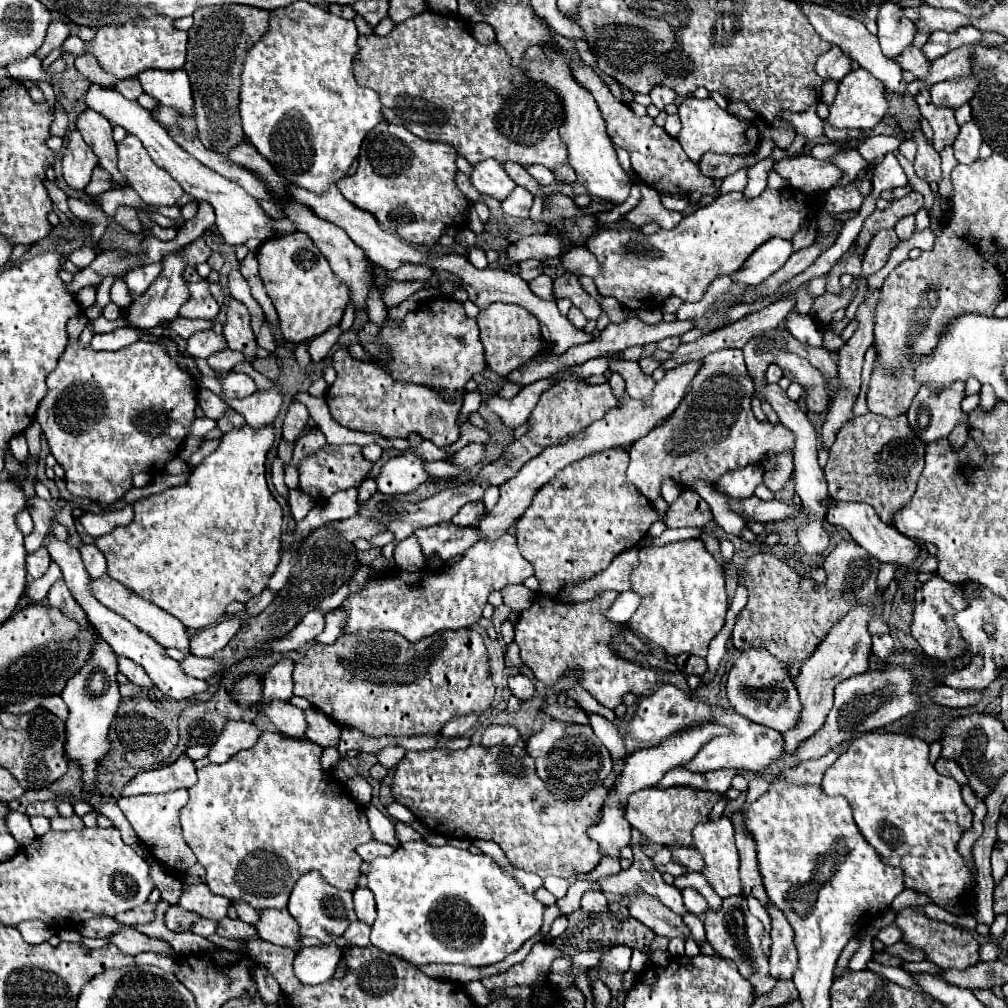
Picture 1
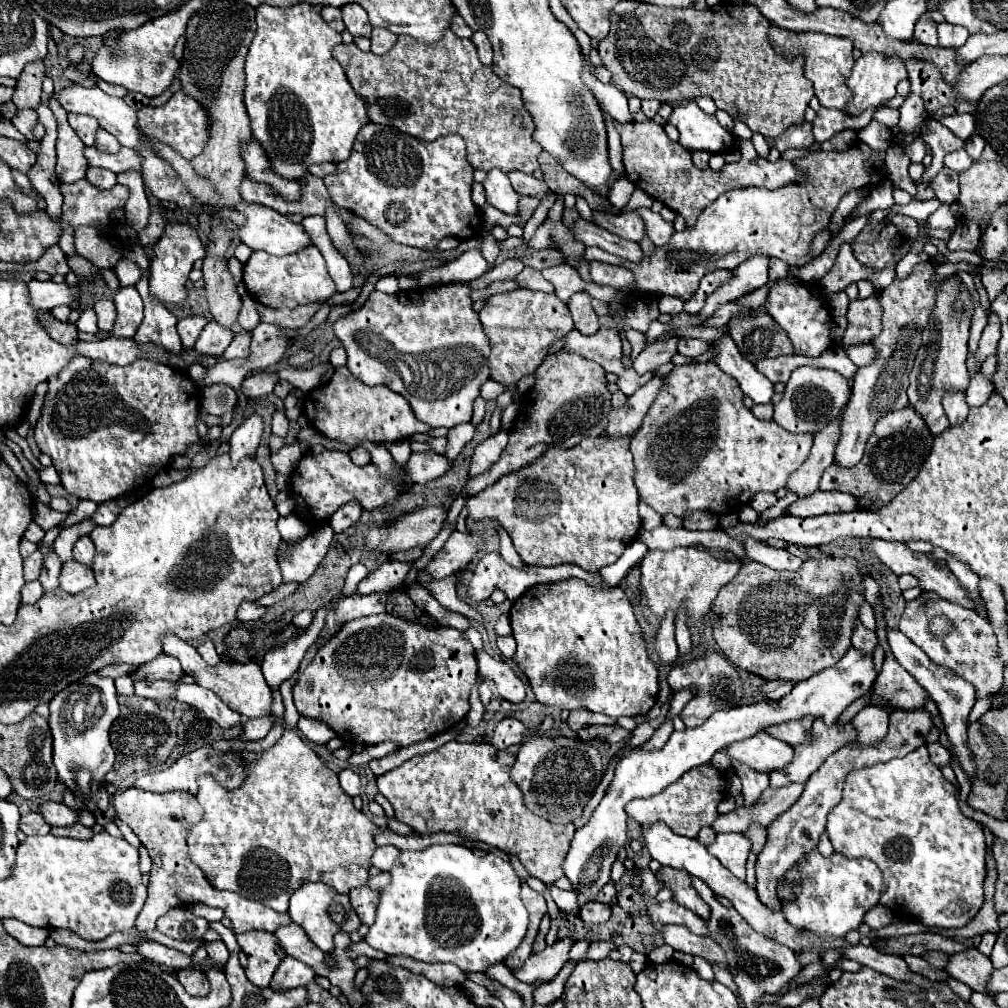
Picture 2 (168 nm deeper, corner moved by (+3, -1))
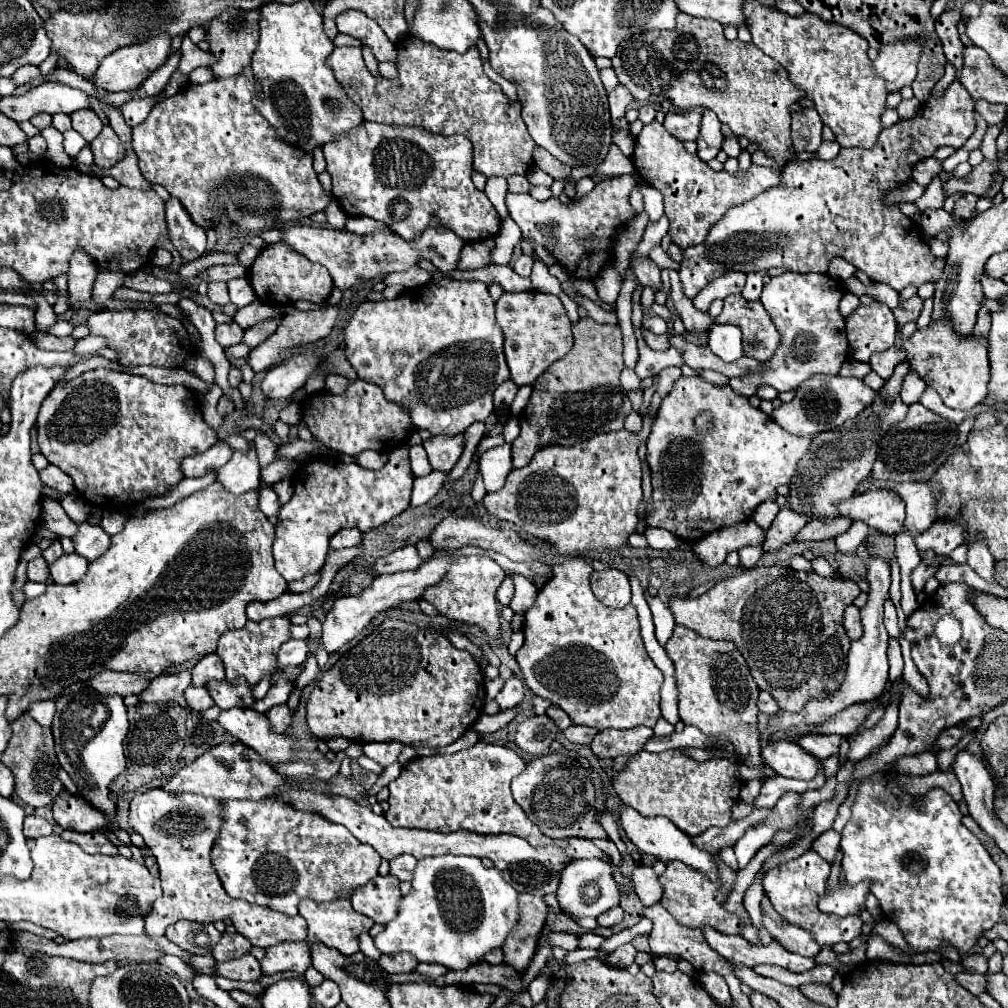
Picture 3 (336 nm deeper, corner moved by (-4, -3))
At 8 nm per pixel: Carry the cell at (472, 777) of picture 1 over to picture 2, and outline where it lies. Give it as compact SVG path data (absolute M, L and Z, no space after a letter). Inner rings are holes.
M449 741L443 747L417 755L403 765L395 767L389 773L383 773L377 777L379 791L389 799L389 803L395 809L395 819L409 825L415 833L437 833L437 831L449 831L459 833L465 837L471 837L475 841L483 841L491 847L497 847L501 851L509 851L519 857L523 867L537 879L541 879L547 885L553 885L559 877L563 877L563 861L569 851L575 827L571 823L567 825L553 825L541 817L535 817L527 807L523 805L523 795L519 787L509 779L509 771L515 763L515 755L509 751L501 751L491 743L459 743Z

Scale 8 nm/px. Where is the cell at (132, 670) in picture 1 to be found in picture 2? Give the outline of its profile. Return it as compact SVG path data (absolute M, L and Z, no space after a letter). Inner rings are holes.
M135 681L135 695L155 701L175 699L175 683L173 681Z

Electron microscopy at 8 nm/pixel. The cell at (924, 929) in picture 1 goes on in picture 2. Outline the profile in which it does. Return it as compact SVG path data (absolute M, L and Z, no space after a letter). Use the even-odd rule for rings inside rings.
M967 949L963 953L951 955L951 961L945 971L953 979L969 985L973 991L995 997L995 993L987 991L987 979L991 979L993 965L991 965L989 957L981 955L977 949Z

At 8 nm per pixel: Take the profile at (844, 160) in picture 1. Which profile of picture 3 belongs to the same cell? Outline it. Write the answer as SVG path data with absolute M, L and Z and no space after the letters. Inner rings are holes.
M956 7L942 13L936 21L936 33L946 59L956 67L956 81L944 95L926 101L914 119L882 129L872 149L840 149L830 161L792 159L782 171L782 185L730 207L708 231L704 243L682 251L684 259L678 273L686 297L694 299L706 283L728 271L752 273L786 267L796 273L826 273L828 261L836 255L864 271L870 281L886 283L896 291L910 283L920 287L926 281L938 281L944 259L936 259L930 253L930 247L922 243L918 225L910 217L900 213L896 205L884 207L882 199L890 189L900 187L912 177L914 163L932 157L940 145L958 149L976 129L974 99L958 81L964 49L956 31L960 15L962 9Z

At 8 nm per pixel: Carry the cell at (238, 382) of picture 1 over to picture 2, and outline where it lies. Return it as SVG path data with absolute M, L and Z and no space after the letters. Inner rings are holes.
M261 371L261 373L245 377L245 381L241 385L241 393L249 399L259 399L259 397L265 397L265 395L273 393L277 381L279 381L279 377L275 373Z

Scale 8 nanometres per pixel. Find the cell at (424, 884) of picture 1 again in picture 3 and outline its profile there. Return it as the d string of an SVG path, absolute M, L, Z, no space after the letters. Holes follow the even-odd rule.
M438 855L418 861L412 877L412 889L400 899L398 917L386 923L384 931L374 937L380 953L412 953L422 963L438 963L446 969L468 969L484 959L486 953L504 945L508 935L520 921L518 891L504 881L496 867L486 869L478 857L464 855Z

